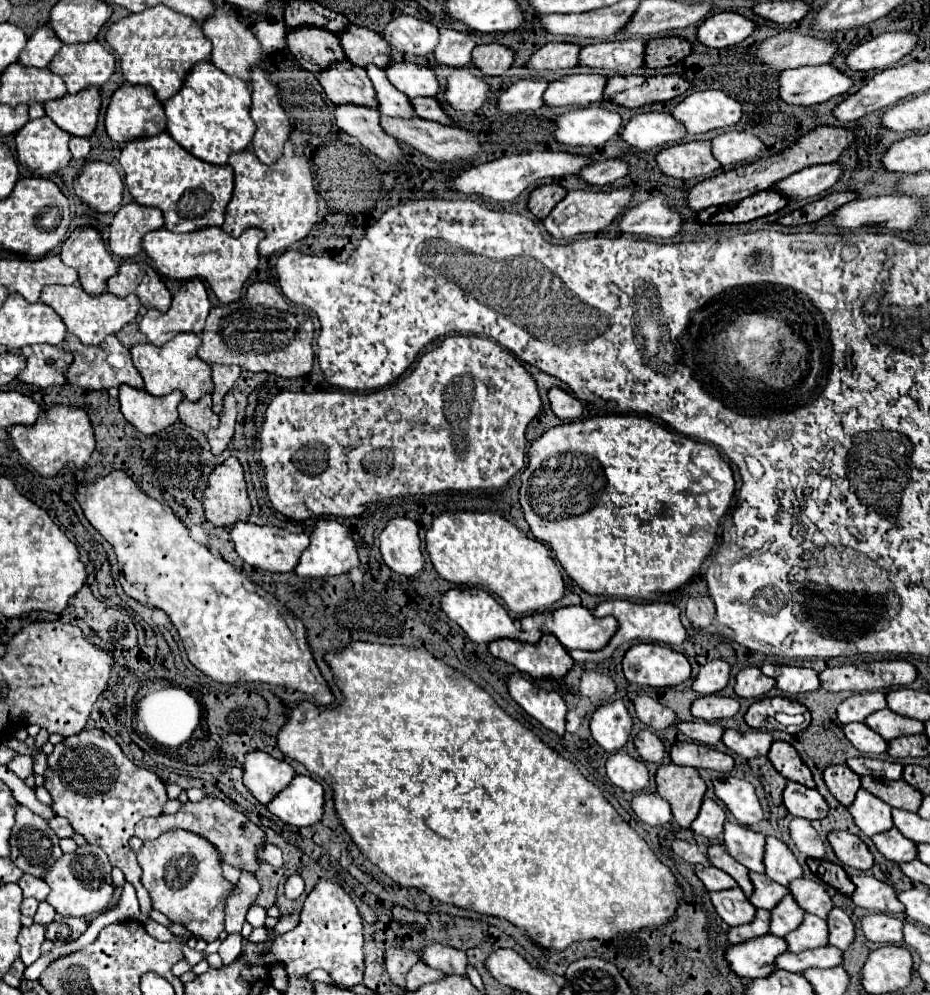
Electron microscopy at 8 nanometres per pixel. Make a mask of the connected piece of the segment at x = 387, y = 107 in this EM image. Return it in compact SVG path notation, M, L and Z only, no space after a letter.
M367 64L365 70L367 70L367 76L371 78L371 82L375 86L379 114L385 114L385 116L403 116L403 118L409 118L409 116L415 114L413 108L411 108L411 104L409 104L409 98L403 92L399 92L397 88L393 88L393 84L387 80L383 68Z

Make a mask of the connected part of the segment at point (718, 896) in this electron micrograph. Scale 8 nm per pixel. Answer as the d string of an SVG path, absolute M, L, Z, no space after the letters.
M729 888L729 890L719 890L709 894L715 912L723 922L729 926L739 926L747 924L749 920L755 918L755 908L753 904L743 896L741 888Z

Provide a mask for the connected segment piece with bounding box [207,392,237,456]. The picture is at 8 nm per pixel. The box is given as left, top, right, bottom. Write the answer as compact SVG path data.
M229 392L225 396L225 410L221 414L221 424L217 430L207 432L207 440L211 444L211 452L219 456L223 450L227 450L233 434L235 434L235 422L237 422L237 400Z

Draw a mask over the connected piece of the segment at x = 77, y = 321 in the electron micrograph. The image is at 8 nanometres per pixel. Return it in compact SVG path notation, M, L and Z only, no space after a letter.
M75 284L73 286L45 286L41 292L41 302L51 306L63 318L67 332L71 332L83 344L89 344L89 346L101 344L109 334L117 334L125 324L135 320L141 306L137 296L129 294L125 298L117 298L109 292L101 296L89 296L85 294L81 286L75 286Z

